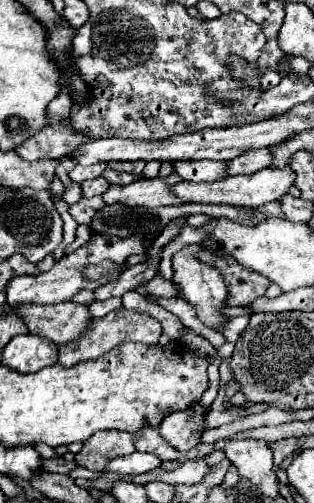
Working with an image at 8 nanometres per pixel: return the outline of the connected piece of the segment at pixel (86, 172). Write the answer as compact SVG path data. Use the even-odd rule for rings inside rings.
M93 164L93 166L75 166L71 172L69 172L69 178L73 182L85 182L85 180L91 180L91 178L97 178L103 174L103 170L107 168L107 164Z

